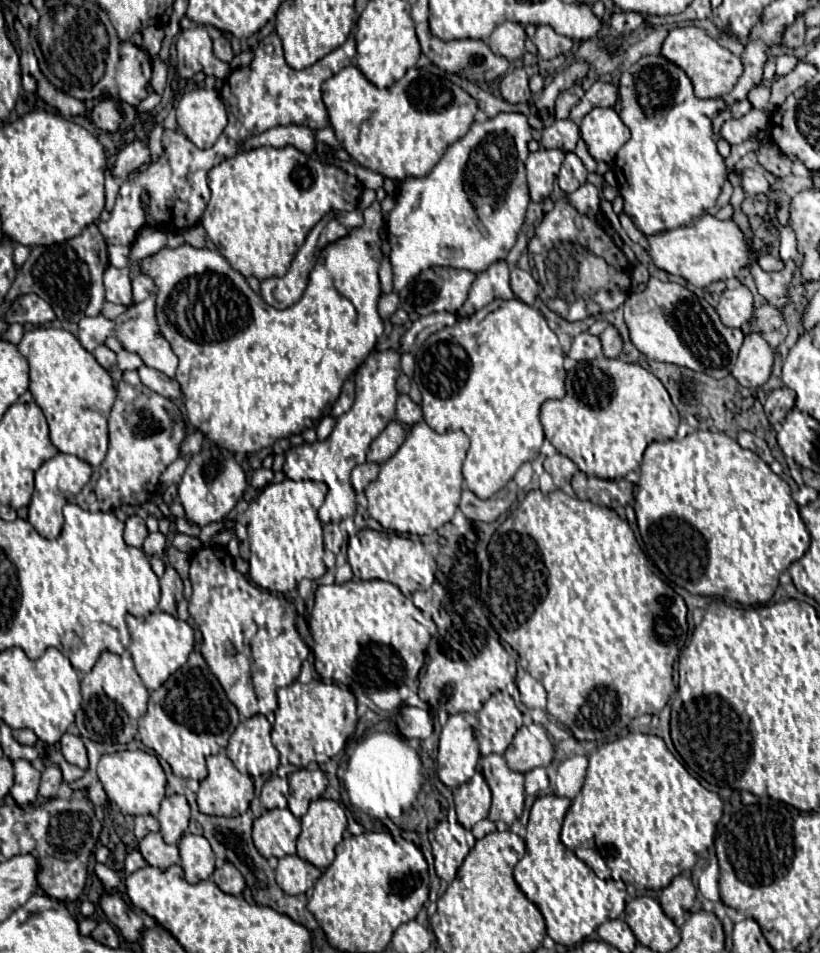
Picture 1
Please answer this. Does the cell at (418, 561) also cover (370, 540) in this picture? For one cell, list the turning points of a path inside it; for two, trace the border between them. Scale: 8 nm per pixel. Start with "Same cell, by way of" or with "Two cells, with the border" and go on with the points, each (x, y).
Same cell, by way of (416, 566), (393, 539)

